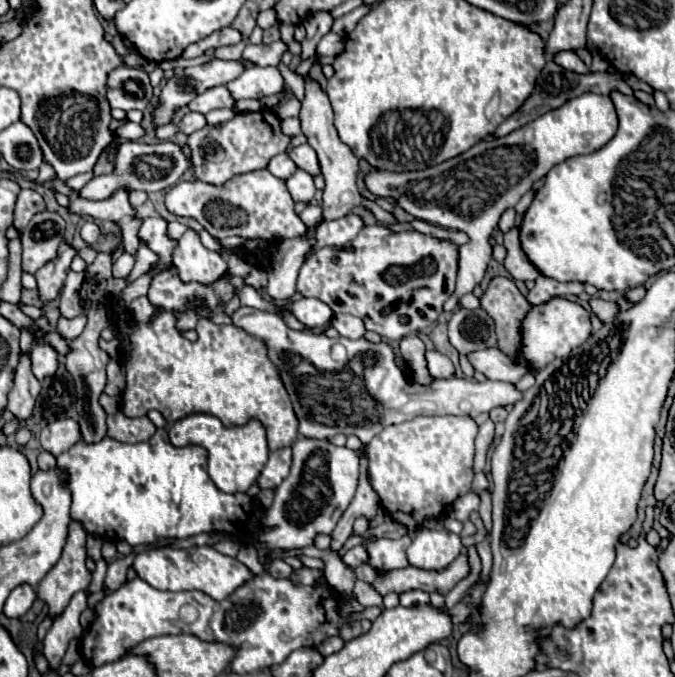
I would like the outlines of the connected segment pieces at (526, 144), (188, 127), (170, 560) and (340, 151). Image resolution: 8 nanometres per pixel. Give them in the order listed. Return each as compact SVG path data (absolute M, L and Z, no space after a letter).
M586 93L568 99L562 107L548 111L534 123L528 123L526 127L520 127L506 137L480 141L466 153L440 165L404 173L370 169L364 175L364 183L372 195L394 199L398 207L402 207L412 217L440 225L444 229L460 229L470 237L470 243L462 245L460 249L456 291L444 303L444 311L452 311L462 295L480 285L486 265L492 261L492 247L488 237L498 225L500 215L514 207L518 199L530 191L532 183L542 179L554 165L568 157L600 149L614 137L616 129L618 119L612 99L606 95Z
M188 113L182 121L180 121L180 125L178 125L178 131L184 131L186 135L190 135L190 133L194 133L194 131L200 131L202 127L206 127L208 123L206 123L206 117L202 115L202 113Z
M200 547L192 551L186 549L152 549L146 553L136 555L132 569L136 571L136 575L140 579L144 579L146 583L150 583L156 589L166 589L166 591L204 591L206 595L210 595L212 599L220 601L226 599L226 595L230 595L236 587L240 587L242 583L246 583L252 573L246 565L242 565L238 559L228 557L218 553L214 547Z
M312 79L306 81L306 97L302 101L302 111L298 115L300 123L302 123L302 133L308 137L308 145L316 151L320 167L322 167L322 175L326 179L326 187L324 187L324 199L322 199L322 207L324 207L324 219L340 219L344 215L348 215L356 205L366 205L371 210L377 220L384 224L397 224L395 217L374 201L366 201L360 197L358 187L356 187L356 177L358 177L358 157L350 151L348 145L344 145L338 139L336 127L332 123L332 107L330 101L326 97L326 93L318 87L318 83L314 83Z

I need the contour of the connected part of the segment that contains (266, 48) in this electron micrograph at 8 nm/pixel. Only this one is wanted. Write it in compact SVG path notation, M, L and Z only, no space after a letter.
M282 41L270 43L270 45L246 45L242 51L242 59L250 61L254 65L266 67L266 65L278 65L282 53L286 51L286 45Z

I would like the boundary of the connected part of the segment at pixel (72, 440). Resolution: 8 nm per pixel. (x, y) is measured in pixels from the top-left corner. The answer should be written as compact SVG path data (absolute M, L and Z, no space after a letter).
M58 419L54 423L48 423L40 433L40 443L46 451L52 455L60 455L62 451L68 451L80 441L80 429L74 419Z

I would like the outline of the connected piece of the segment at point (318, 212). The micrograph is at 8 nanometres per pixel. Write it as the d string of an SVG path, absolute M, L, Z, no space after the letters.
M320 205L306 207L306 209L300 213L300 217L302 217L302 221L304 221L308 227L312 227L314 223L318 223L318 221L322 219L322 207L320 207Z

